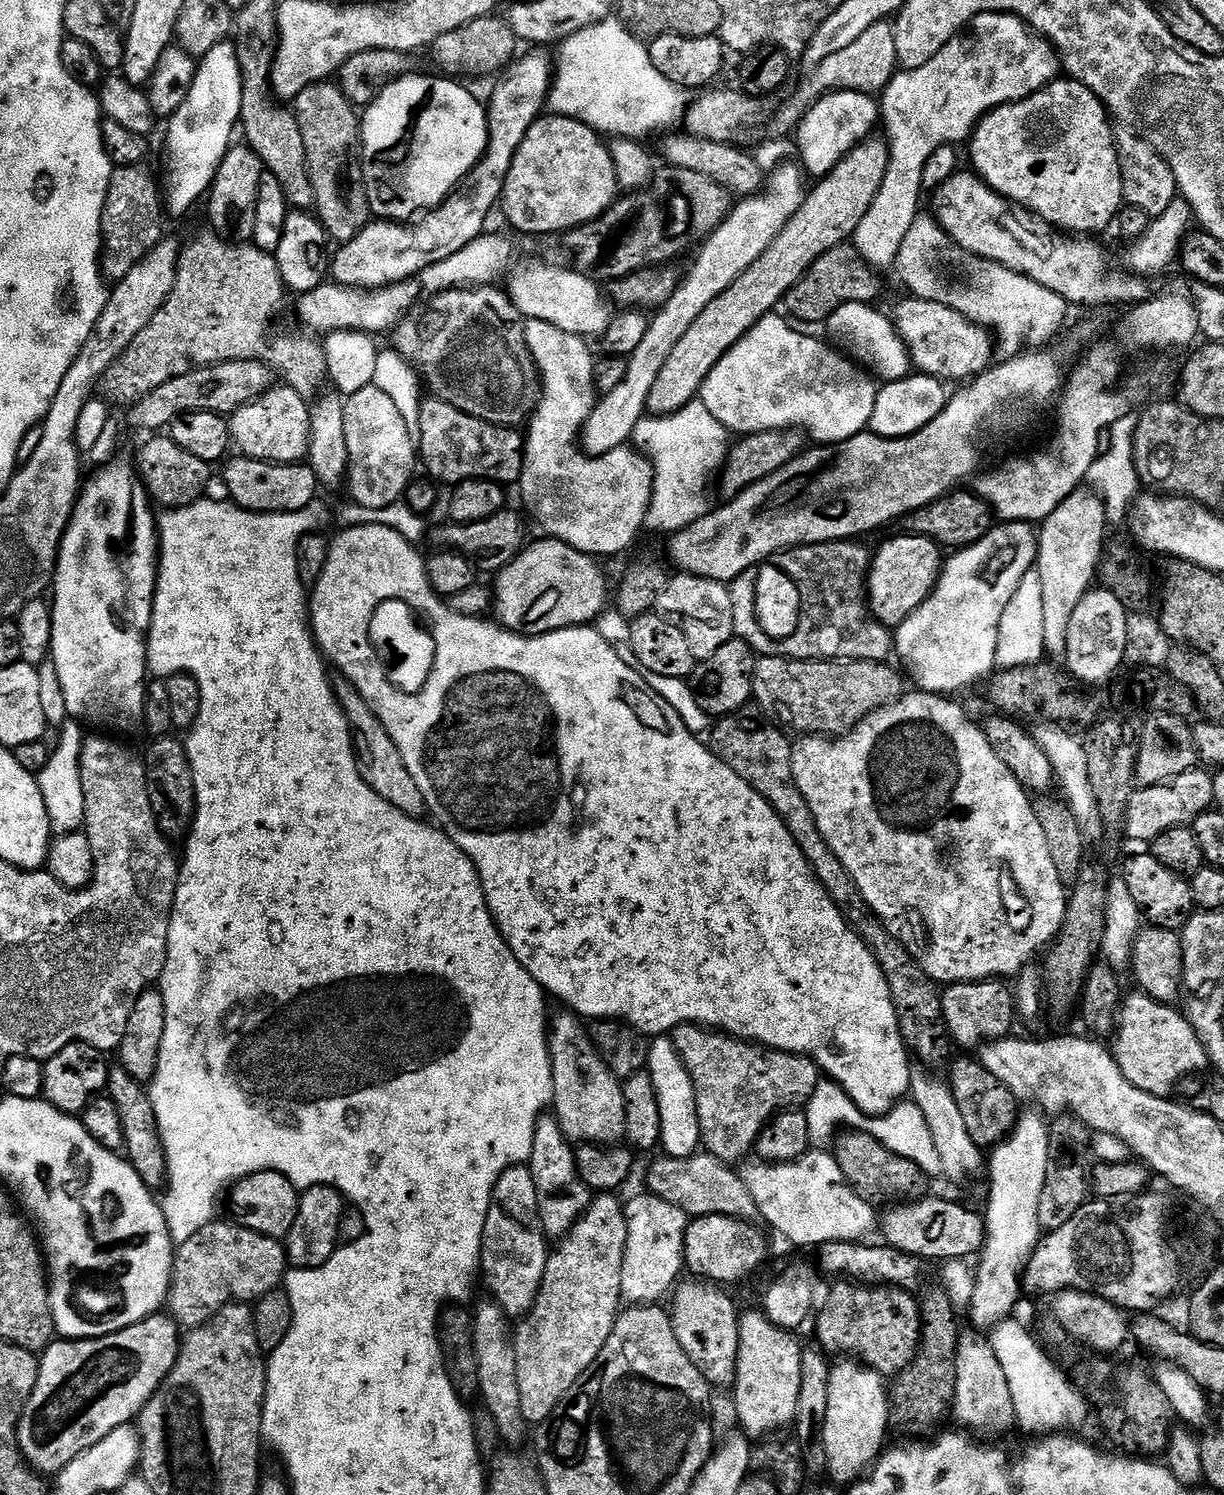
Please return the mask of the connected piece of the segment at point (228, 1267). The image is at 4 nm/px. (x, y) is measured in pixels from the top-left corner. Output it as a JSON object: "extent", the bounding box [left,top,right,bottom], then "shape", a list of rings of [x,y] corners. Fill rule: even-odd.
{"extent":[172,1222,290,1314],"shape":[[[213,1222],[205,1228],[200,1228],[198,1234],[191,1236],[185,1244],[175,1249],[172,1261],[172,1280],[186,1280],[186,1292],[198,1292],[200,1302],[215,1314],[226,1304],[233,1302],[256,1302],[261,1296],[267,1296],[269,1292],[279,1289],[280,1279],[289,1271],[290,1256],[285,1245],[275,1236],[264,1236],[241,1224],[229,1222],[219,1224]]]}

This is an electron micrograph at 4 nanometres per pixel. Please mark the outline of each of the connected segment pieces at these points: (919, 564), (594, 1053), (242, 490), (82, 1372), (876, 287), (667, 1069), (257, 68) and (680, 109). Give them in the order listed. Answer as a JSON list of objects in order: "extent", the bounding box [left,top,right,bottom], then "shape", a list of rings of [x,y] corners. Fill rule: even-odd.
[{"extent":[870,535,942,622],"shape":[[[899,535],[886,541],[880,553],[875,553],[870,573],[870,611],[873,617],[890,615],[896,622],[906,619],[929,599],[942,571],[941,545],[926,536]]]},{"extent":[549,1010,628,1146],"shape":[[[568,1010],[551,1021],[549,1051],[552,1053],[554,1114],[564,1135],[577,1145],[606,1146],[619,1141],[616,1139],[619,1136],[621,1139],[626,1132],[628,1107],[624,1097],[625,1085],[621,1077],[608,1069],[584,1024],[581,1017]]]},{"extent":[224,458,318,512],"shape":[[[239,458],[224,472],[224,484],[233,501],[248,512],[301,512],[317,499],[318,481],[307,463],[269,464]]]},{"extent":[16,1314,182,1474],"shape":[[[157,1314],[155,1316],[147,1316],[142,1322],[138,1322],[129,1328],[118,1330],[114,1334],[106,1334],[102,1338],[94,1338],[93,1340],[66,1340],[63,1338],[53,1339],[52,1343],[44,1349],[42,1359],[40,1360],[40,1377],[34,1386],[34,1390],[30,1394],[30,1398],[24,1403],[24,1413],[18,1418],[16,1426],[16,1443],[22,1453],[23,1459],[37,1473],[52,1472],[59,1474],[64,1468],[75,1465],[79,1461],[81,1454],[88,1448],[94,1448],[105,1443],[104,1440],[111,1434],[115,1428],[120,1428],[123,1424],[128,1424],[139,1417],[140,1411],[144,1409],[151,1396],[157,1395],[161,1391],[162,1385],[165,1383],[166,1377],[172,1370],[173,1364],[176,1363],[176,1357],[179,1356],[182,1347],[180,1336],[181,1329],[175,1320],[168,1314]]]},{"extent":[786,244,880,323],"shape":[[[852,244],[832,248],[815,261],[803,279],[786,297],[791,312],[804,322],[825,323],[829,317],[847,302],[875,303],[880,294],[880,282],[873,267],[862,258]]]},{"extent":[648,1035,702,1160],"shape":[[[667,1035],[655,1037],[648,1053],[648,1068],[652,1077],[652,1087],[660,1103],[660,1138],[662,1148],[673,1160],[687,1160],[702,1144],[702,1121],[697,1107],[696,1083],[688,1072],[672,1040]]]},{"extent":[239,46,311,208],"shape":[[[258,46],[239,49],[242,64],[246,67],[247,76],[244,83],[244,102],[241,110],[240,124],[246,132],[247,145],[262,159],[267,171],[275,176],[285,190],[287,201],[296,208],[306,208],[311,205],[310,178],[307,171],[307,156],[305,154],[304,137],[300,125],[290,115],[276,108],[277,101],[273,98],[265,78],[267,77],[272,52],[269,48]]]},{"extent":[558,16,691,140],"shape":[[[616,16],[604,19],[593,27],[583,28],[566,42],[566,51],[558,62],[564,76],[564,96],[600,96],[601,131],[614,132],[617,137],[640,140],[652,130],[664,128],[685,117],[691,107],[691,93],[665,76],[657,67],[653,53],[632,30]]]}]

